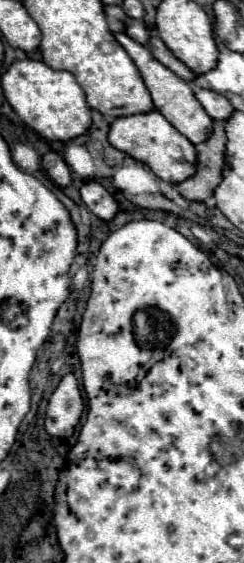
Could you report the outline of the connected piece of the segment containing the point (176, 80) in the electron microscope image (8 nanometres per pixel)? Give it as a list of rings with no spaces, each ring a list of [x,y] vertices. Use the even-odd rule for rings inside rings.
[[[113,33],[113,35],[115,35],[115,39],[121,43],[121,47],[129,53],[129,57],[133,59],[133,63],[137,65],[137,69],[139,69],[139,73],[141,73],[141,77],[143,77],[143,83],[145,83],[145,87],[149,89],[151,97],[153,97],[155,109],[157,109],[159,113],[163,113],[163,117],[165,117],[179,133],[183,133],[191,143],[201,143],[201,141],[205,141],[205,139],[211,135],[211,123],[213,123],[213,119],[207,115],[207,111],[205,111],[205,109],[199,105],[199,101],[195,99],[191,85],[189,85],[185,79],[181,79],[179,75],[175,75],[173,71],[169,71],[165,65],[161,65],[161,63],[151,55],[149,47],[133,41],[133,39],[131,39],[129,35],[125,35],[125,33]]]

